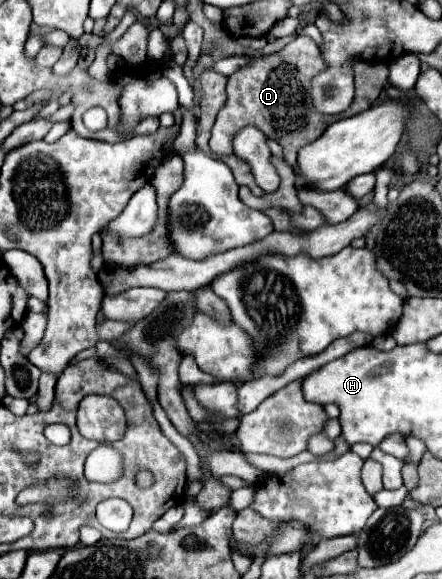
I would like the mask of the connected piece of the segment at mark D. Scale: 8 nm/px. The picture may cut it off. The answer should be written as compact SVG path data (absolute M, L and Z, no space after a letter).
M297 34L293 42L275 54L255 56L249 66L229 76L227 104L219 112L209 140L211 152L217 156L231 156L231 138L235 138L243 126L257 126L267 138L283 146L285 162L297 172L299 148L317 140L331 122L309 104L309 80L321 70L325 70L325 60L321 58L319 46L305 34Z

